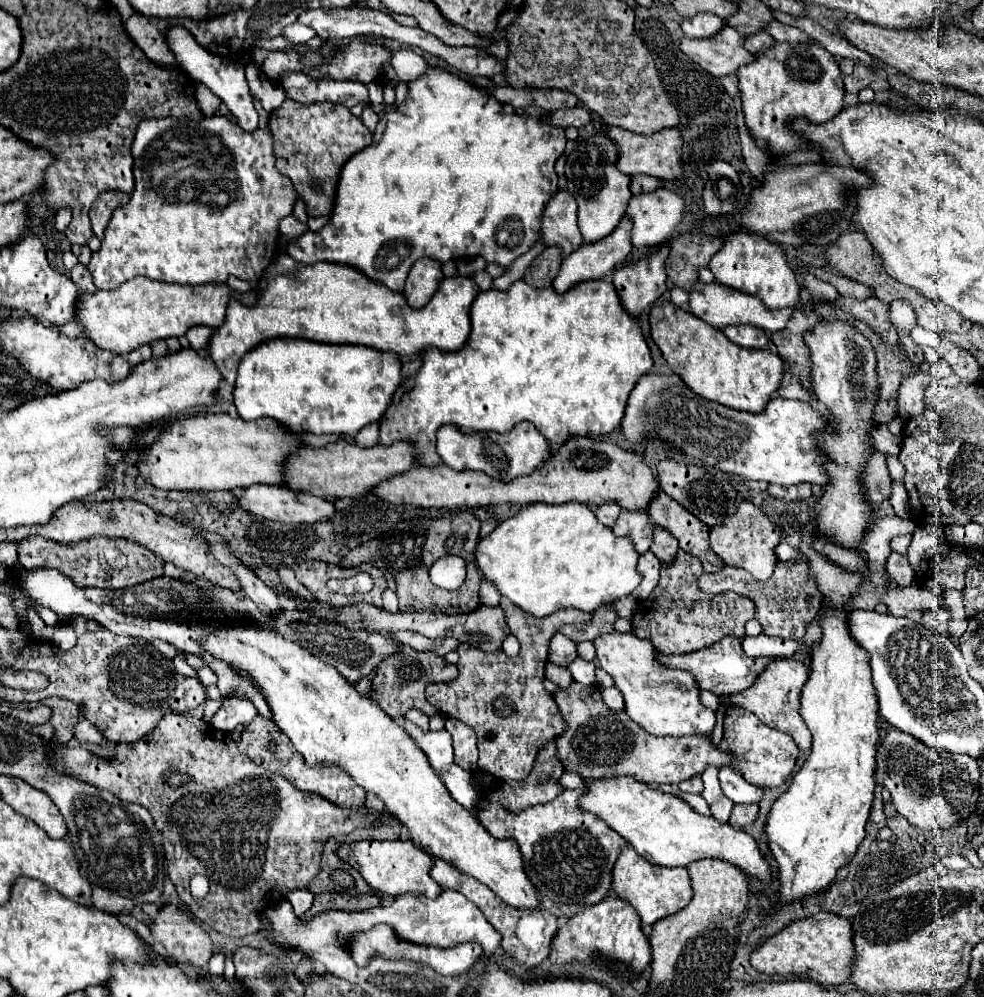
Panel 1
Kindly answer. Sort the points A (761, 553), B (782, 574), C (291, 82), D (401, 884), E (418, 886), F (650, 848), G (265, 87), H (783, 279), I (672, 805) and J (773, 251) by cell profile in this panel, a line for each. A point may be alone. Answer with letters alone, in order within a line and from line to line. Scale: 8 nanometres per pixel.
A
B
C
D E
F I
G
H J

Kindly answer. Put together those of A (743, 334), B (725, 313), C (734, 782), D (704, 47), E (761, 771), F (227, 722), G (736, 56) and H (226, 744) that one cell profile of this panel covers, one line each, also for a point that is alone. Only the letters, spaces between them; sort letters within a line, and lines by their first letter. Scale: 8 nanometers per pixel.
A
B
C
D G
E
F
H

